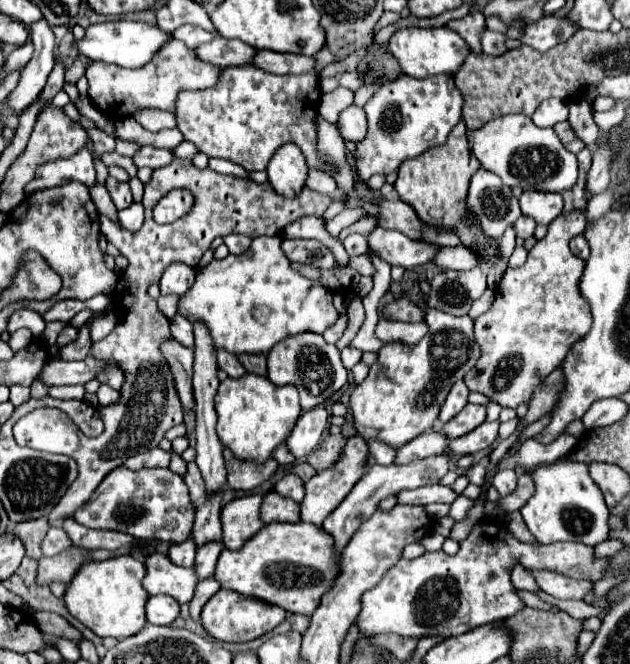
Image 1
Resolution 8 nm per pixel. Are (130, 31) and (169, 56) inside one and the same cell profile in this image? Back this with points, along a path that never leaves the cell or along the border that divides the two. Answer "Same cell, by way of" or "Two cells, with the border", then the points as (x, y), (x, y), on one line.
Two cells, with the border (90, 61), (108, 62), (127, 68), (138, 68), (147, 65), (147, 62), (150, 62), (151, 58), (154, 58), (154, 55), (172, 39)

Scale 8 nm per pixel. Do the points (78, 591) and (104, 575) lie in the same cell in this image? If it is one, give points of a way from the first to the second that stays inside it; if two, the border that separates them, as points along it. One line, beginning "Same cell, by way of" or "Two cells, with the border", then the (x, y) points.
Same cell, by way of (92, 589)

